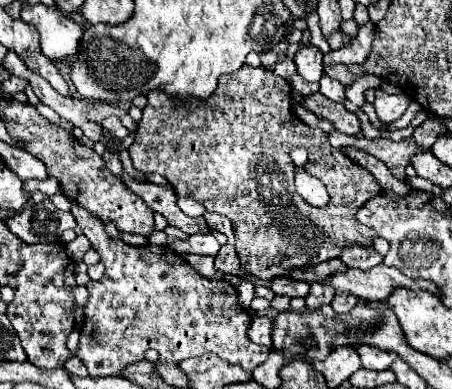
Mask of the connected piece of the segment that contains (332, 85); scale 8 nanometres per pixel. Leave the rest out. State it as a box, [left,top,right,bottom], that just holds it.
[320,73,344,101]

